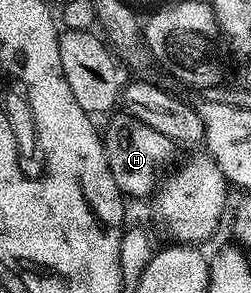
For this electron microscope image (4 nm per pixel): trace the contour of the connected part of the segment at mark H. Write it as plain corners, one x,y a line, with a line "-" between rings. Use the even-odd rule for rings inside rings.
128,113
114,114
109,128
104,128
105,156
107,165
111,169
111,177
115,177
115,185
120,189
122,196
133,199
145,199
156,192
163,179
165,166
173,159
175,144
163,133
143,125

